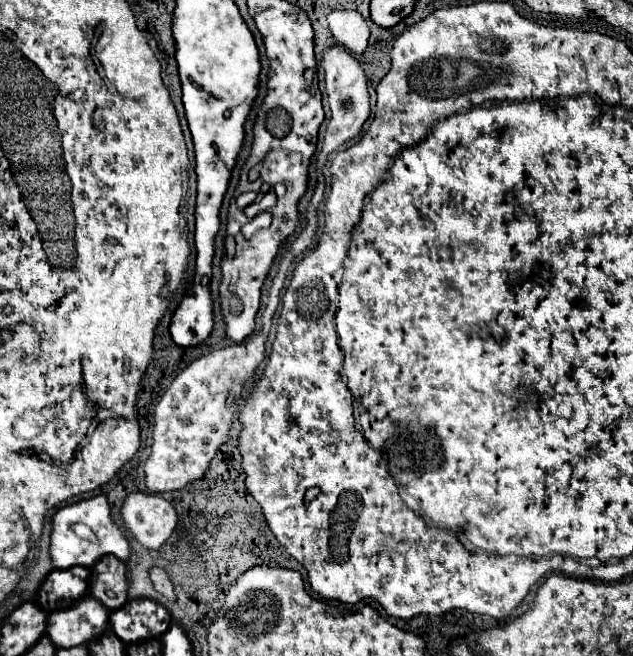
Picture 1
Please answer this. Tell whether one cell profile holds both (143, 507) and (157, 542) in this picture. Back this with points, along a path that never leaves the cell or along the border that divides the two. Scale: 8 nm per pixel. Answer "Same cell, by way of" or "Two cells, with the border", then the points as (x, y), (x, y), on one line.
Same cell, by way of (157, 540)

